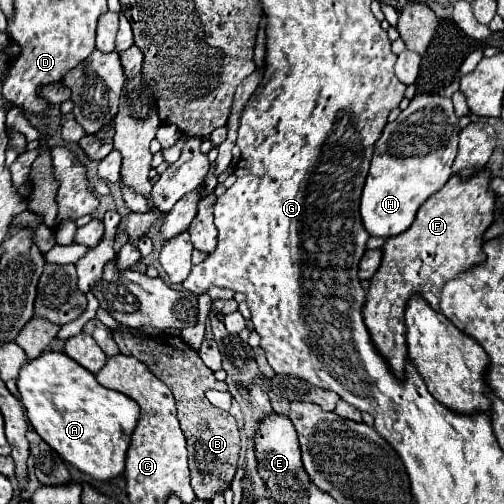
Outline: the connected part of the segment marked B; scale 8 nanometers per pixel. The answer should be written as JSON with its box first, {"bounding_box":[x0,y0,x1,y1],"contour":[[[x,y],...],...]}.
{"bounding_box":[113,325,239,501],"contour":[[[125,325],[113,329],[113,339],[123,355],[137,357],[145,363],[153,375],[157,375],[173,393],[177,401],[177,413],[181,429],[187,437],[187,457],[189,457],[189,471],[191,471],[191,487],[201,501],[213,501],[217,493],[223,493],[235,475],[237,459],[239,459],[239,427],[235,417],[229,411],[213,407],[205,391],[217,389],[227,391],[225,381],[217,381],[215,375],[203,365],[199,353],[191,349],[179,335],[161,335],[161,337],[139,337]]]}

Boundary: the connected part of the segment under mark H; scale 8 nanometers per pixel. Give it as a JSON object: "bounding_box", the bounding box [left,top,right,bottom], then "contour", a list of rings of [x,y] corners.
{"bounding_box":[361,95,459,237],"contour":[[[417,95],[413,97],[411,105],[399,113],[399,117],[385,125],[381,137],[375,143],[371,169],[363,187],[361,195],[361,219],[369,235],[375,237],[395,237],[411,227],[415,221],[417,209],[435,193],[439,191],[451,173],[451,165],[457,157],[457,143],[459,143],[459,119],[453,111],[453,101],[441,95]]]}

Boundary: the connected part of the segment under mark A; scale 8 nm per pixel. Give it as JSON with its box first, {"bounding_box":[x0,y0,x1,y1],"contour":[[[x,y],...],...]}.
{"bounding_box":[17,351,139,481],"contour":[[[45,351],[37,359],[27,361],[17,377],[17,389],[19,401],[25,407],[25,415],[33,429],[37,431],[37,435],[51,449],[55,449],[67,463],[75,465],[79,471],[99,481],[109,481],[125,471],[125,453],[139,421],[139,405],[133,399],[129,399],[123,393],[105,389],[103,385],[97,383],[93,373],[89,373],[69,355],[57,351]]]}

